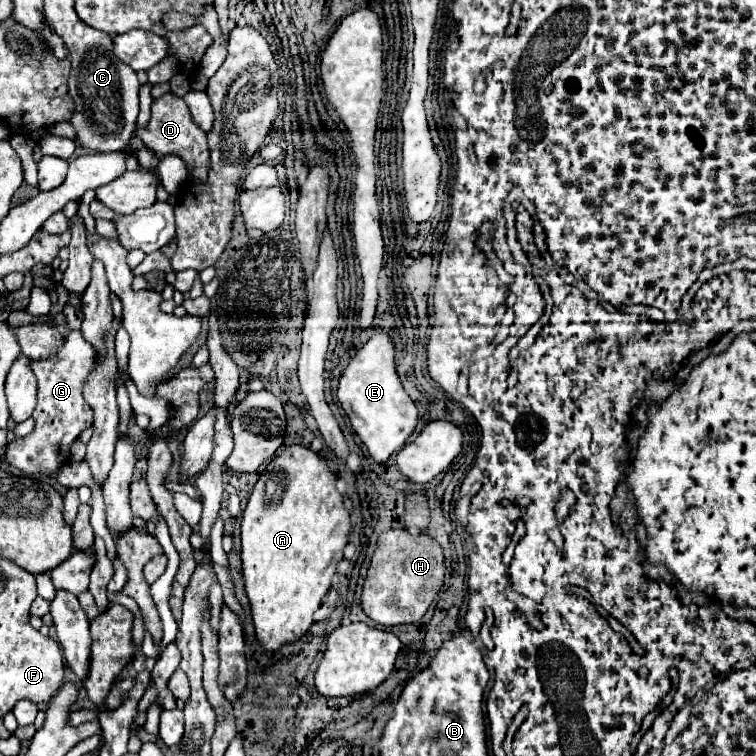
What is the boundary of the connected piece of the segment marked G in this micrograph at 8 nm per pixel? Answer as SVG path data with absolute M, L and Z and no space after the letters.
M72 330L68 336L64 336L64 344L52 356L47 359L32 360L30 367L37 379L37 404L34 410L36 428L30 436L16 438L14 442L7 445L6 460L12 466L20 468L26 474L40 472L40 474L50 476L54 470L58 470L58 464L62 466L64 462L68 462L72 442L80 436L82 430L92 426L92 410L88 408L88 404L84 402L84 396L82 396L84 382L86 382L90 368L92 368L92 362L94 362L92 358L94 358L92 348L88 346L88 342L84 342L84 336L80 334L80 330Z

